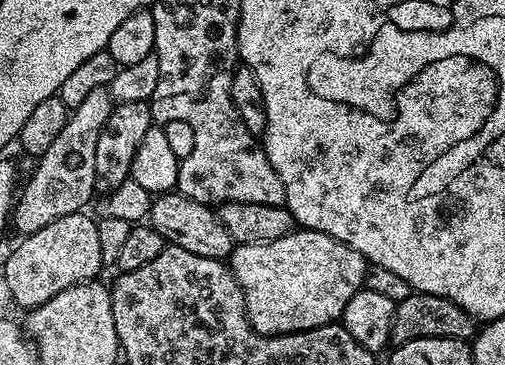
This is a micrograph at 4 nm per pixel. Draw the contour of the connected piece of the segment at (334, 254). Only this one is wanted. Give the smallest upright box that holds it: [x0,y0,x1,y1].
[227,227,367,335]

